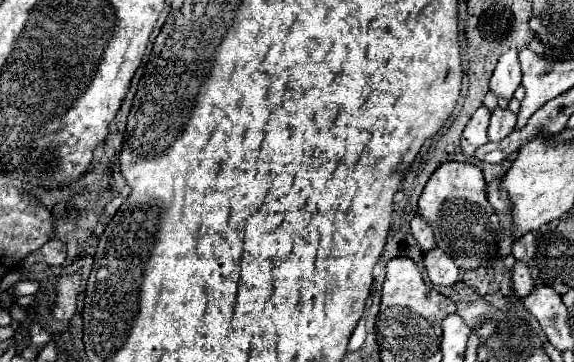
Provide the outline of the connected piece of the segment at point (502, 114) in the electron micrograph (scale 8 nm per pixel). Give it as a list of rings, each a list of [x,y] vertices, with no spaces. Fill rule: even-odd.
[[[496,107],[492,111],[490,127],[488,127],[490,141],[502,141],[506,135],[510,135],[514,131],[514,123],[516,123],[516,115],[510,109]]]

